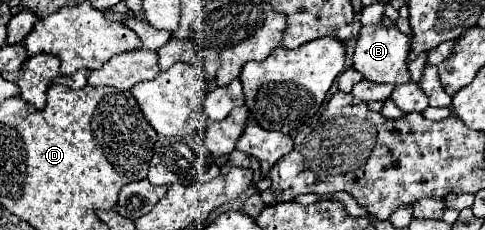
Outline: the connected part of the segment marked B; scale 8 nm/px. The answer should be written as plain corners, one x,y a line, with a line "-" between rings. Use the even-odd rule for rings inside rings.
395,24
387,26
363,26
357,36
357,46
353,54
353,68
365,76
365,80
375,84
405,84
411,82
411,74
407,70
409,56
409,36
397,30

